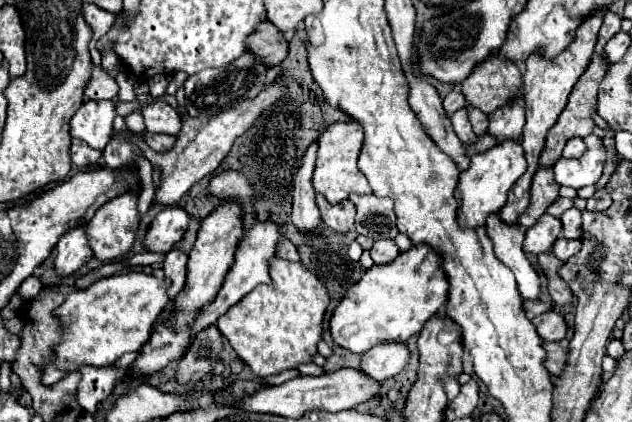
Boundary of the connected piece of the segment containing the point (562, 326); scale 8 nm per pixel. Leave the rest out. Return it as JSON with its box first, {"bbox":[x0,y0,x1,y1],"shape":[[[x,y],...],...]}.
{"bbox":[532,310,568,342],"shape":[[[554,310],[532,318],[532,324],[536,326],[536,330],[540,330],[540,338],[548,340],[548,342],[562,340],[566,336],[566,328],[568,328],[566,320],[560,314],[556,314]]]}

